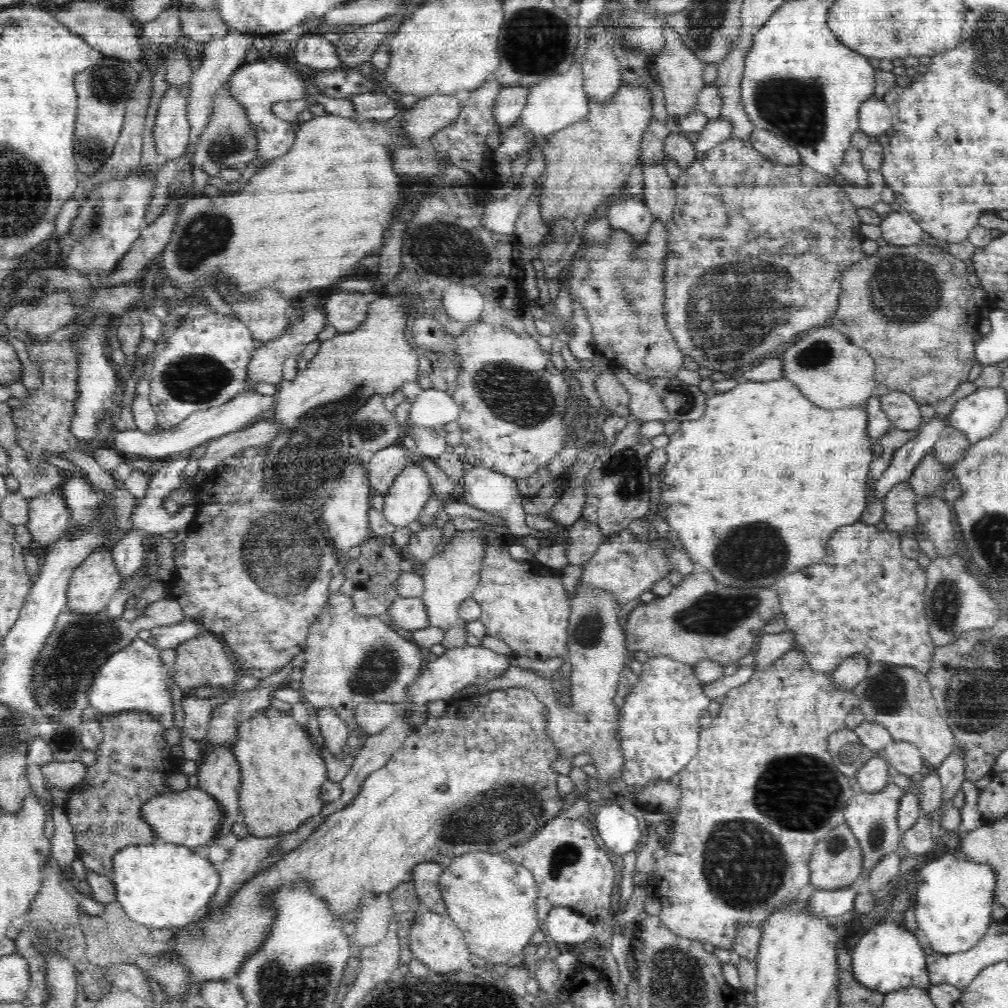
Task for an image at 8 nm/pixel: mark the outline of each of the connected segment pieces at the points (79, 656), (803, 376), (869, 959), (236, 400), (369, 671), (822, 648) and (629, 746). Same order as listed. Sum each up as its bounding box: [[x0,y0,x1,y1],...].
[[32,599,185,728],[781,324,876,410],[851,917,931,995],[109,391,276,460],[300,590,424,721],[774,521,936,673],[618,656,710,793]]

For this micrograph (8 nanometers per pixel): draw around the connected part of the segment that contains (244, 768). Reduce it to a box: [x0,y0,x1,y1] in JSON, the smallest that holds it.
[232,703,328,837]

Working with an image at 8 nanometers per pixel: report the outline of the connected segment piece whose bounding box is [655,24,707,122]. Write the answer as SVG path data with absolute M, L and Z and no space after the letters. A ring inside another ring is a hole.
M668 24L662 35L666 37L666 48L664 48L664 53L656 55L655 65L664 93L665 110L677 122L682 116L697 109L699 92L707 85L702 79L705 64L691 54L691 51L682 44L683 39Z

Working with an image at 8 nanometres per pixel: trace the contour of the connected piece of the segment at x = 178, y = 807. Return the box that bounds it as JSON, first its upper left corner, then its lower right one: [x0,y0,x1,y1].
[141,788,223,848]

